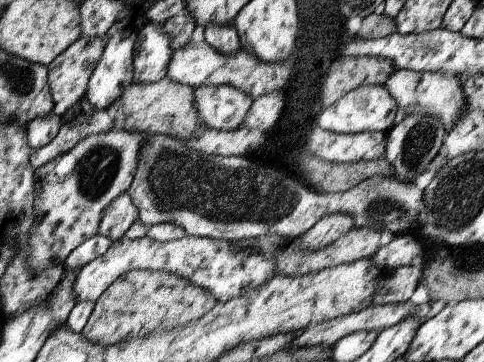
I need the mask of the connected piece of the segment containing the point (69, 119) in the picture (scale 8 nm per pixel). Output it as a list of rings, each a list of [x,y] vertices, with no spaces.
[[[86,98],[75,106],[71,106],[61,119],[62,123],[57,136],[49,144],[31,154],[29,164],[33,170],[59,159],[65,152],[75,148],[79,140],[87,136],[115,130],[111,113],[106,110],[95,110]]]

